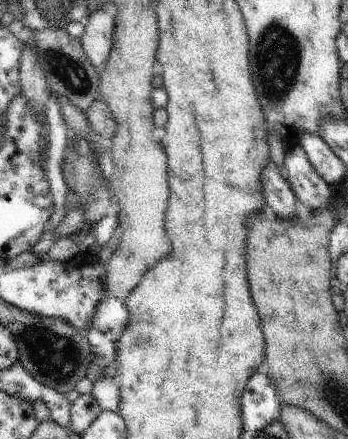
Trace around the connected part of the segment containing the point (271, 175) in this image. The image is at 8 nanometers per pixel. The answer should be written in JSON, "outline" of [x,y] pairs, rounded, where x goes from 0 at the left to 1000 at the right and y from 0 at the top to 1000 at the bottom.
{"outline":[[[776,367],[761,380],[753,408],[759,408],[759,444],[787,490],[810,503],[856,494],[848,440],[787,369]]]}

